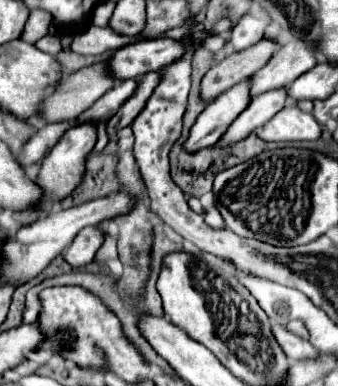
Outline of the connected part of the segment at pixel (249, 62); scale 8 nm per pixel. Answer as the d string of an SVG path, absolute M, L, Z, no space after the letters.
M260 40L258 44L254 44L254 48L234 52L224 60L220 60L218 64L214 64L202 78L202 84L200 84L202 100L212 102L228 88L240 84L242 80L250 80L254 72L258 72L264 64L268 64L276 48L278 46L270 44L268 40Z

